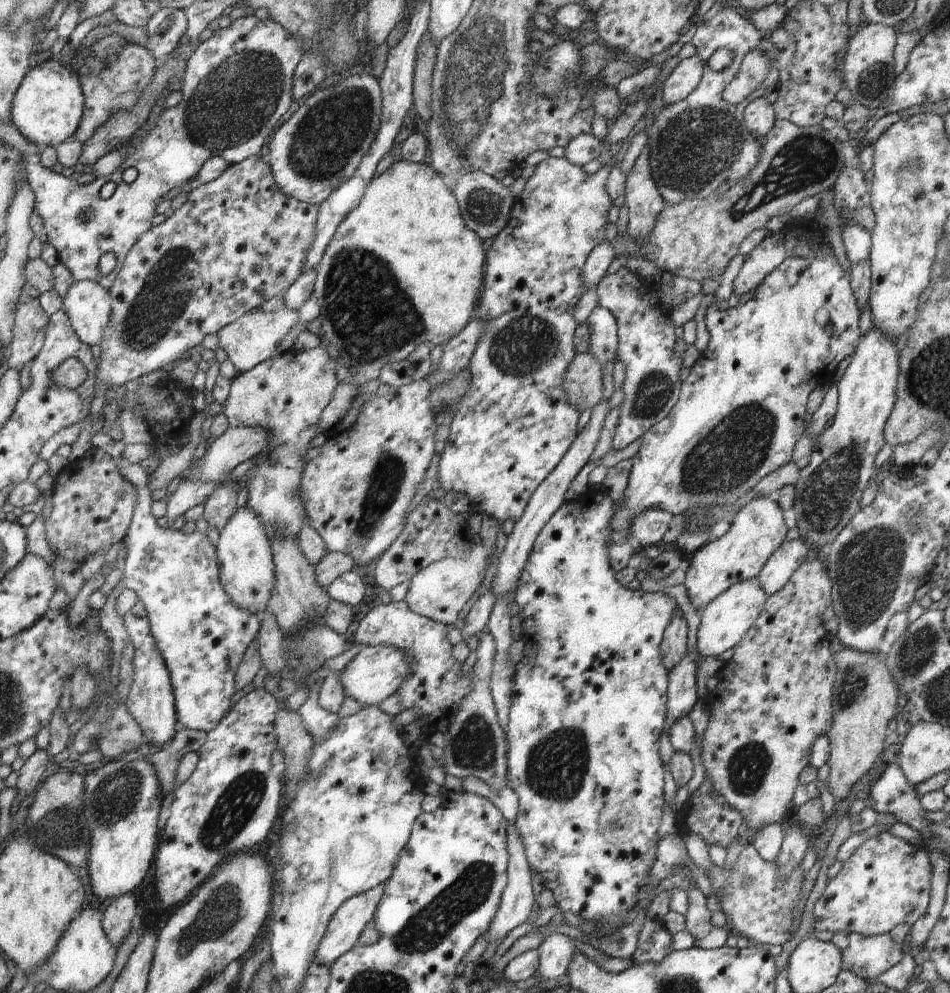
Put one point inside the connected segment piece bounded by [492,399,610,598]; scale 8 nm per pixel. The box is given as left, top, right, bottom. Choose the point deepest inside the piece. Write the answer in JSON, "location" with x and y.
{"location":[549,496]}

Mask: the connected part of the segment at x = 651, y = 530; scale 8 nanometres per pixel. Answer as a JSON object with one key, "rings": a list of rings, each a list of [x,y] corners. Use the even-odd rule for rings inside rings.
{"rings":[[[648,509],[633,520],[630,532],[643,547],[662,544],[662,537],[670,530],[673,514],[662,509]]]}

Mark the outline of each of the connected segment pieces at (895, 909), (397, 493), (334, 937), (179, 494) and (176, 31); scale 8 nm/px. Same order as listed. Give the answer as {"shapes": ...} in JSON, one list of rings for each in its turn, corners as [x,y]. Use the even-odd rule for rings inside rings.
{"shapes":[[[[882,831],[861,844],[850,858],[843,862],[835,878],[829,879],[823,894],[818,898],[812,910],[814,915],[814,932],[828,930],[856,931],[861,935],[881,935],[889,933],[902,922],[910,926],[927,911],[931,895],[932,865],[924,846],[916,846],[900,837]]],[[[379,378],[360,385],[346,416],[326,432],[328,440],[321,446],[322,453],[306,462],[302,473],[300,498],[305,506],[305,514],[309,519],[310,526],[324,539],[328,552],[350,555],[356,566],[363,567],[369,565],[374,559],[380,558],[381,554],[384,554],[400,536],[407,521],[407,510],[410,508],[410,502],[412,502],[412,498],[416,494],[416,487],[424,480],[426,469],[429,467],[435,453],[437,422],[430,398],[431,389],[432,384],[428,378],[420,379],[398,388],[384,384]]],[[[385,883],[379,884],[349,898],[338,907],[315,952],[321,963],[329,964],[330,967],[337,958],[352,950],[364,927],[372,923],[384,889]]],[[[182,480],[174,495],[166,500],[167,517],[170,522],[187,512],[193,511],[195,506],[204,505],[207,498],[215,491],[219,482],[184,481]]],[[[162,7],[152,15],[146,26],[148,42],[145,47],[158,63],[179,46],[186,25],[187,18],[182,9]]]]}

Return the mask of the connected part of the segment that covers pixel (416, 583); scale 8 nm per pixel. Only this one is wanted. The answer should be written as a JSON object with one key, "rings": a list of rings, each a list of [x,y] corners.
{"rings":[[[473,542],[469,552],[461,559],[442,559],[420,569],[418,574],[410,580],[405,597],[406,604],[416,614],[450,626],[453,622],[456,622],[464,604],[480,587],[485,570],[488,567],[489,551],[490,549],[487,549],[482,542],[478,544]]]}

